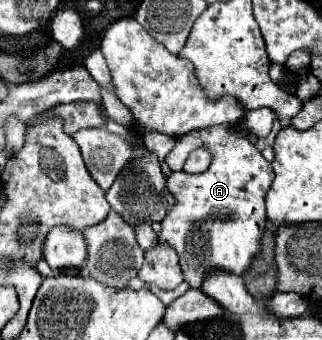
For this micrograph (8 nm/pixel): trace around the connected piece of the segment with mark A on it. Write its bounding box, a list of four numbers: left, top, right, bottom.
[158,108,276,288]

